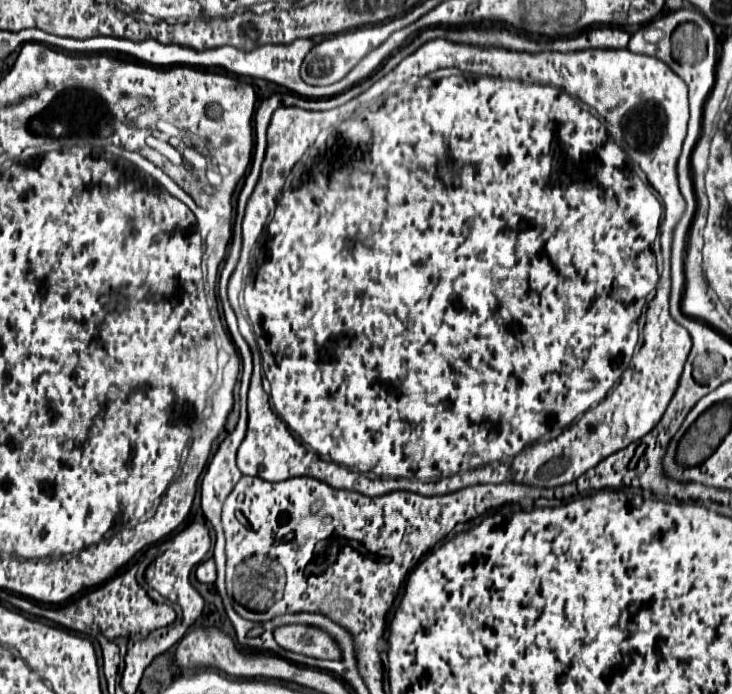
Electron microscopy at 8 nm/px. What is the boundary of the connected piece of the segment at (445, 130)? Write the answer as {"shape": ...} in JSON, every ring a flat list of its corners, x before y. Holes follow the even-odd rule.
{"shape":[[431,40,431,42,423,44,417,52,413,52,411,56,401,60,397,68,393,68,389,74,385,74,381,80,377,80,367,92,359,94,357,98,349,100,347,104,343,104,339,108,327,111,277,108,273,112,273,118,271,118,269,130,267,130,267,154,265,154,265,160,263,160,261,176,259,176,259,182,257,182,249,202,247,202,247,210,245,210,245,218,243,218,243,252,241,252,241,260,239,260,239,266,235,268,233,276,229,279,227,289,228,300,230,305,233,306,233,310,235,310,239,331,250,346,253,356,253,372,247,399,247,436,245,436,245,440,239,446,239,452,237,452,237,466,239,466,239,470,243,474,247,474,247,476,257,476,257,478,263,478,263,480,269,480,269,482,281,482,281,480,289,480,293,476,311,476,311,478,327,482,329,486,333,486,337,490,355,490,355,492,361,492,365,496,381,496,381,494,387,494,387,492,393,492,393,490,409,490,409,492,423,494,423,496,437,496,437,494,449,494,449,492,455,492,455,490,461,490,461,488,467,488,467,486,473,486,473,484,501,484,501,482,513,482,513,480,521,482,521,484,529,484,529,486,555,488,555,486,563,486,563,484,569,484,569,482,577,480,589,468,597,466,603,458,611,456,613,452,629,446,631,442,635,442,635,440,643,438,647,432,651,432,655,428,655,424,661,420,661,416,663,416,671,396,675,394,675,388,679,384,679,376,683,372,683,364,685,364,687,354,691,350,691,336,669,314,669,284,671,284,671,280,669,280,669,254,671,254,671,238,673,238,673,230,675,230,675,226,677,226,677,222,679,222,679,218,683,216,683,210,685,210,685,200,683,200,683,196,679,192,679,186,677,186,677,160,679,160,679,150,681,150,681,144,683,144,683,138,685,138,685,132,687,132,687,120,689,120,687,86,659,58,631,54,627,48,623,48,623,50,583,50,583,52,567,52,567,54,561,54,561,52,557,52,557,54,555,52,523,54,523,52,507,52,503,48,461,46,461,44,453,44,449,40],[441,68,455,68,461,74,451,74,451,76,443,76,443,78,431,80,429,74,435,72,435,70,441,70],[659,218,661,218,661,230,659,230],[653,242,654,244,661,244,663,272,655,268],[655,284,657,284,657,294,655,294,653,302,647,308,647,320,639,320,639,316,646,316,645,310,649,302,645,296,649,292,656,292,656,289,653,289],[264,378,269,383,262,383],[579,414,581,414,581,428,569,428,577,420]]}

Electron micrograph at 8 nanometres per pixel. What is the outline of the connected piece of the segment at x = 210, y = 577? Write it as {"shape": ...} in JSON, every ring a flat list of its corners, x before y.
{"shape":[[207,558,197,566,197,578,199,578,199,582,205,582,205,584,215,582,215,562,213,562,213,558]]}

